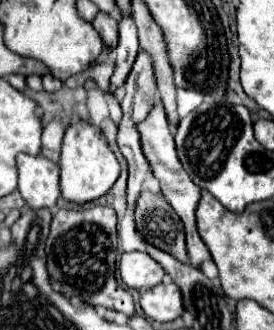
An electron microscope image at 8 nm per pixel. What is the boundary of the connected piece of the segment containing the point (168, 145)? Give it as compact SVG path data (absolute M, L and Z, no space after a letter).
M157 102L151 112L147 114L147 118L143 122L137 124L137 130L139 130L139 138L141 138L141 148L143 148L143 154L147 158L147 162L151 164L151 170L153 170L153 176L159 180L161 184L161 192L163 196L167 198L167 202L173 206L173 210L181 216L183 224L185 224L185 234L187 234L187 252L189 252L189 258L191 258L191 264L193 266L199 266L203 260L211 258L207 246L203 244L199 232L197 232L197 226L195 226L195 210L197 210L197 204L201 200L201 188L197 188L187 172L183 170L179 158L177 158L177 152L175 152L175 142L173 142L173 136L171 136L171 130L167 126L167 116L165 116L165 110L163 110L163 104Z

